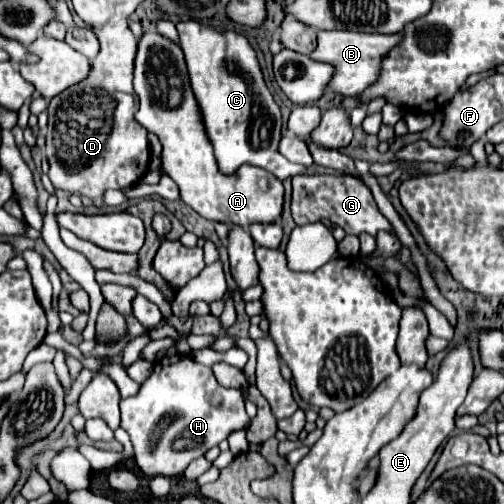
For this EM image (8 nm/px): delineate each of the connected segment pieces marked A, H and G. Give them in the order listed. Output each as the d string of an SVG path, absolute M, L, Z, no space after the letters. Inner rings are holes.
M144 34L138 42L138 56L134 62L134 90L140 96L140 110L136 112L136 122L140 122L148 132L154 132L162 142L162 166L166 174L180 186L180 198L194 212L210 222L222 222L228 228L250 224L274 224L282 216L284 206L284 186L276 176L262 172L254 166L242 166L234 176L222 176L214 160L210 140L204 134L202 120L198 118L198 106L194 94L190 92L190 82L186 76L186 64L182 50L160 34ZM164 56L168 72L160 84L152 70L152 58Z
M164 356L154 364L154 370L150 378L140 386L140 392L132 398L122 400L120 404L122 422L120 428L124 428L132 440L134 446L134 460L140 466L140 470L146 476L180 476L184 474L186 466L198 458L204 456L208 448L218 446L224 438L228 438L230 432L240 430L250 420L244 410L244 392L236 388L224 388L216 382L212 370L190 356Z
M312 174L312 176L294 176L292 178L292 216L296 224L312 224L322 218L340 226L346 234L370 234L378 236L378 232L394 232L394 226L388 218L378 210L370 188L352 176L338 174Z

